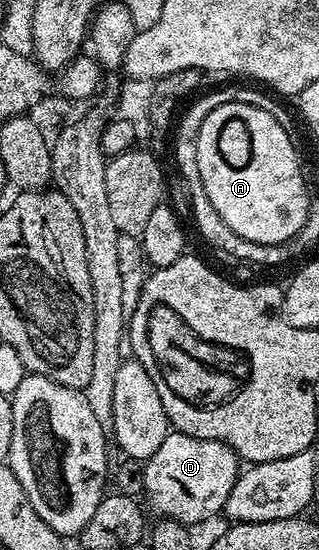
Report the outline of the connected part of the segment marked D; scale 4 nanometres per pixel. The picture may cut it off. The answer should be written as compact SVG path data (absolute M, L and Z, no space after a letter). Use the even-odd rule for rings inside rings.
M168 431L165 442L157 446L157 450L146 460L143 466L145 474L145 486L143 496L148 509L156 512L155 516L167 517L179 520L188 526L195 526L210 516L215 516L224 511L226 499L233 490L235 481L241 473L241 461L235 451L220 440L206 440L205 438L193 438L184 432Z

